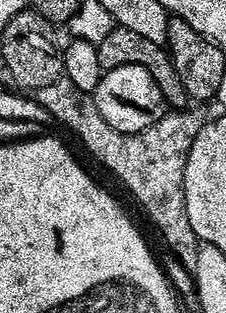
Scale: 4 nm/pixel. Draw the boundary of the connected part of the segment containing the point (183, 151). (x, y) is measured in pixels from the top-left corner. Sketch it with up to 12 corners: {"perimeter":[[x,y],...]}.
{"perimeter":[[64,78],[35,104],[141,203],[178,263],[199,241],[185,167],[207,113],[169,110],[147,130],[103,122]]}

